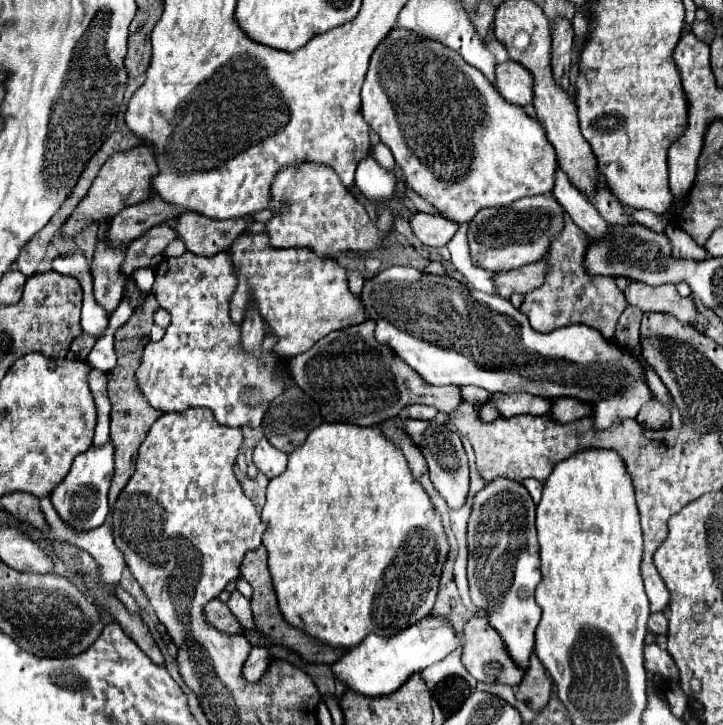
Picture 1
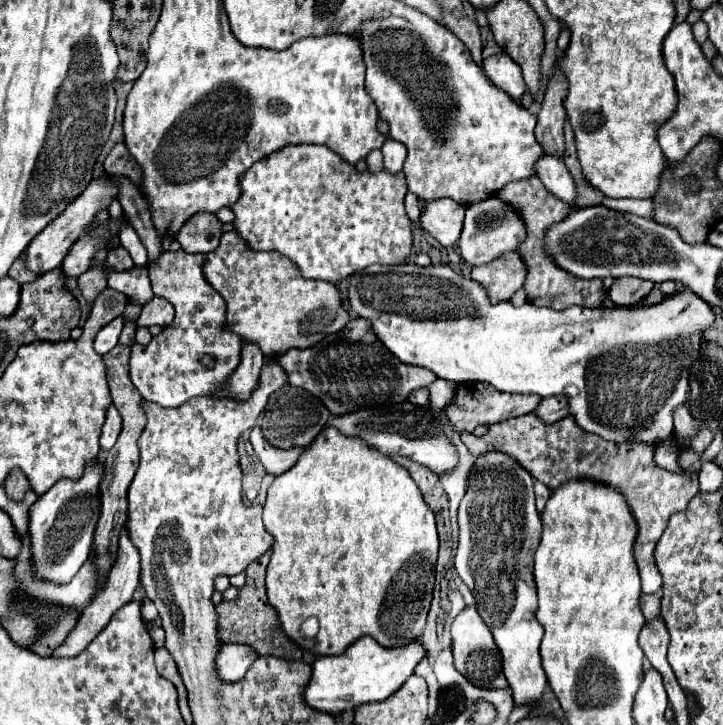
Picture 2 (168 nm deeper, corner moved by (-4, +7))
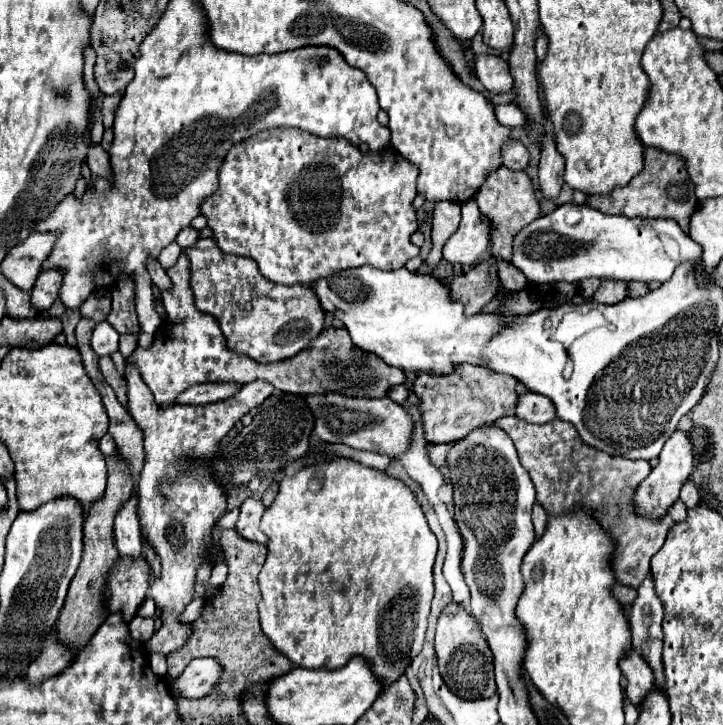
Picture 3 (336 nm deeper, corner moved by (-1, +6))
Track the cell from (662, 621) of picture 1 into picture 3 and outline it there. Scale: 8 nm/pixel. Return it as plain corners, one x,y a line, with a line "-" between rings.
616,582
616,584
612,584
610,592
612,592
612,596
614,596
626,610
630,610
630,606
632,606
632,602
634,602
634,598
636,598
636,590
634,590
634,588
628,588
628,586

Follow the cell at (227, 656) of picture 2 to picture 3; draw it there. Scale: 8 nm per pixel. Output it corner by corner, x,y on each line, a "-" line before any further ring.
196,658
192,660
184,672
176,678
164,676
164,682
168,682
168,688
172,696
180,698
204,698
214,688
214,684
220,680
220,664
212,658

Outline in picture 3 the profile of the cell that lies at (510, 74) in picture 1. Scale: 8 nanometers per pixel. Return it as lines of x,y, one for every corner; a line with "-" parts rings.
476,54
472,64
474,64
476,78
484,84
484,88
490,94
512,90
512,76
508,72
508,64
504,58
492,54

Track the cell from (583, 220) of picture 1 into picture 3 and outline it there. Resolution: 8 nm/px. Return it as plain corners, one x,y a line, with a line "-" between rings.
508,140
502,148
502,166
510,170
524,170
528,166
530,154
528,148
520,140

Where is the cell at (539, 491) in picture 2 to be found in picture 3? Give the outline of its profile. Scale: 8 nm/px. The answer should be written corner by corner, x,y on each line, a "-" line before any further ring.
534,504
534,512
532,512
532,520
534,520
534,532
536,538
540,538
546,530
546,522
548,522
548,514
544,512
544,508
540,508
540,504

